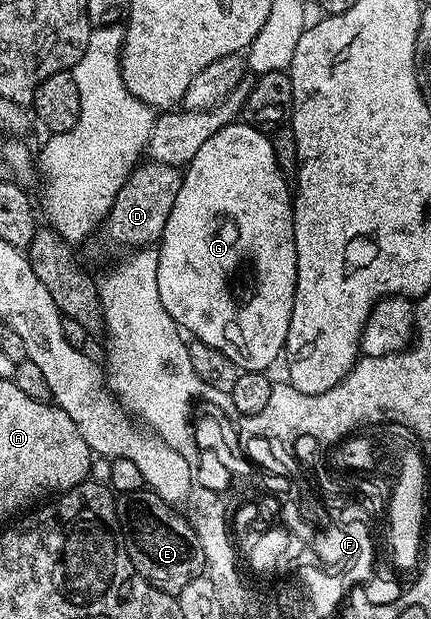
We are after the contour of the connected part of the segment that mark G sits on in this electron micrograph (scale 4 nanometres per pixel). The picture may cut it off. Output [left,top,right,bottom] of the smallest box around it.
[156,120,296,372]

